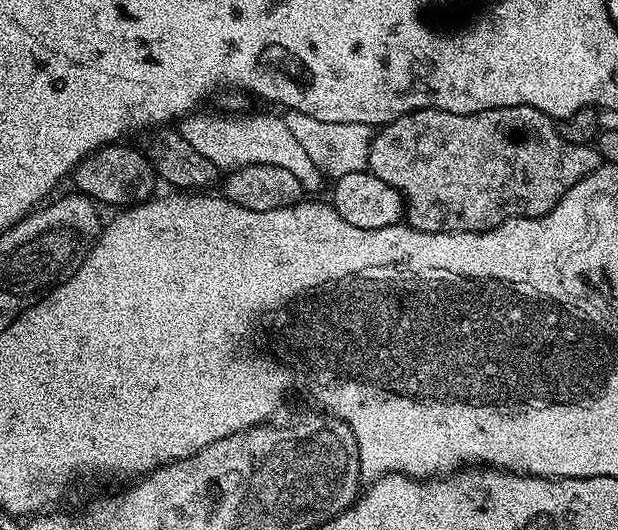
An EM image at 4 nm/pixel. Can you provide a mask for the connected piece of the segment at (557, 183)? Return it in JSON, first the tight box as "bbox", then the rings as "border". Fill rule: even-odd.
{"bbox":[367,106,602,234],"border":[[[503,106],[497,110],[483,110],[473,114],[455,114],[445,110],[415,110],[409,114],[403,114],[392,122],[387,122],[373,133],[369,144],[367,169],[378,180],[386,180],[394,189],[400,191],[406,203],[406,222],[416,230],[441,234],[442,232],[474,232],[482,233],[483,230],[492,230],[495,226],[501,226],[512,218],[540,218],[548,214],[566,196],[574,184],[578,184],[586,176],[590,176],[602,164],[600,151],[595,145],[570,144],[562,140],[557,123],[548,115],[538,112],[538,108],[529,106]]]}

